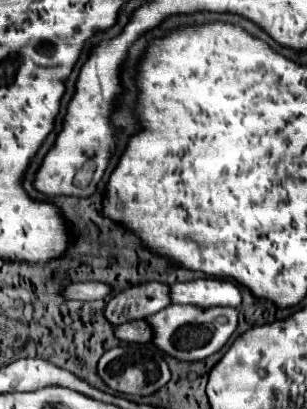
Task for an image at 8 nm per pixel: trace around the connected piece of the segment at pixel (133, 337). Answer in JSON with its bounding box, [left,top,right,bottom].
[115,320,153,344]

